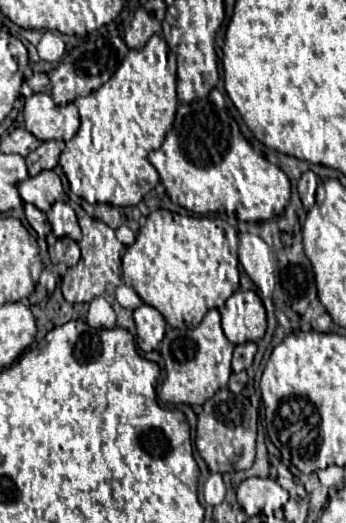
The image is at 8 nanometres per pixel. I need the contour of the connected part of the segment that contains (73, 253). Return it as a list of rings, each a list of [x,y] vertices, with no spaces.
[[[62,237],[58,238],[57,243],[49,248],[49,255],[52,263],[65,263],[67,267],[71,267],[79,261],[81,251],[76,241],[68,237]]]

